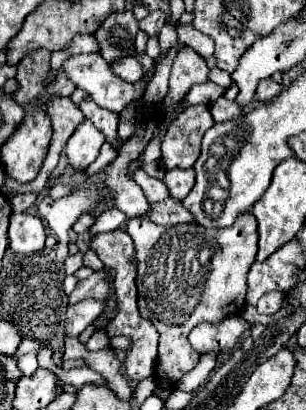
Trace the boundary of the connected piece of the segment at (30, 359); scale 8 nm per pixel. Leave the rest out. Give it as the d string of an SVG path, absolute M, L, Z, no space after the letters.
M26 353L26 355L16 357L16 363L18 363L18 369L24 375L32 375L36 371L36 367L38 367L38 361L36 361L36 355L34 353Z

